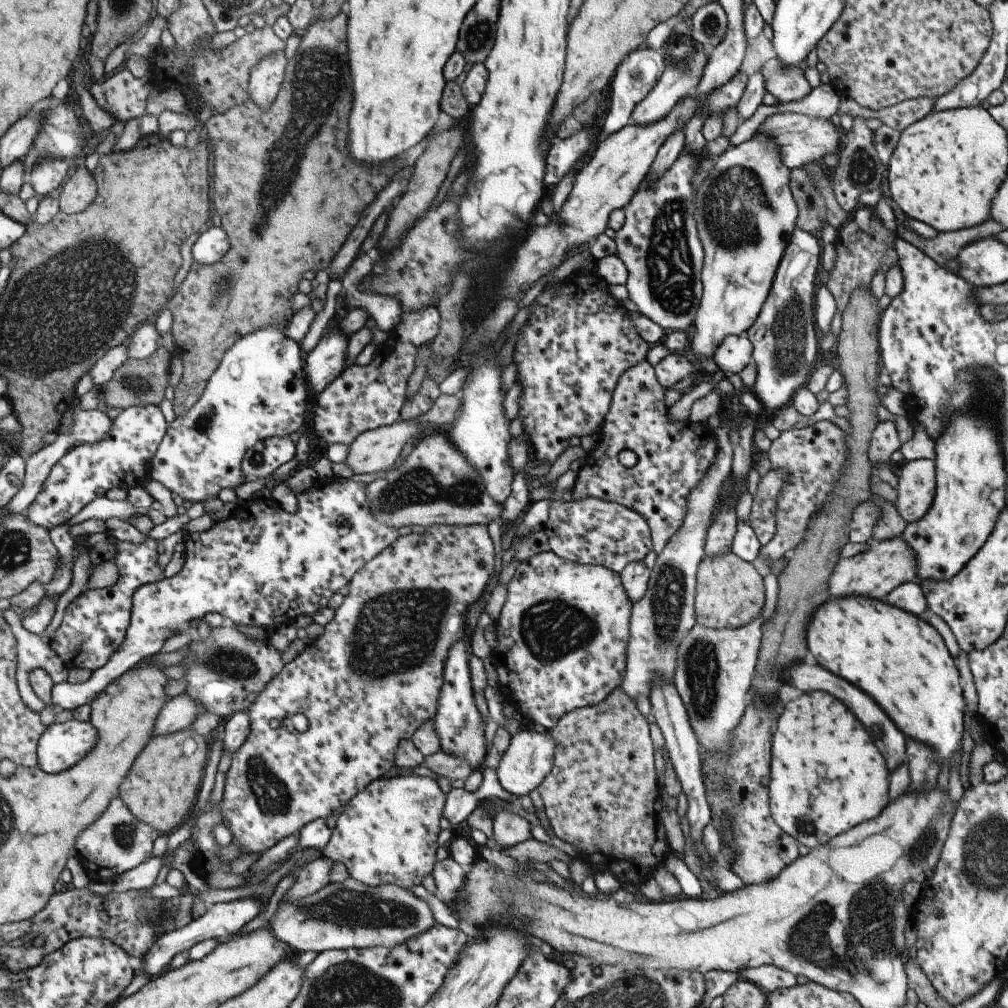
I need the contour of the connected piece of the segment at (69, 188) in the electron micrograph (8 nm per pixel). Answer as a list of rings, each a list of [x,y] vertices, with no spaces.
[[[85,166],[77,167],[74,174],[59,187],[54,195],[58,201],[59,211],[65,215],[77,214],[87,208],[95,198],[94,178],[85,170]]]

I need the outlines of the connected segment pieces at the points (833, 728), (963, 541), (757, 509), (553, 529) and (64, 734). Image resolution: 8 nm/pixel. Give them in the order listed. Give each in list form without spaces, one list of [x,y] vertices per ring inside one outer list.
[[[811,691],[784,705],[771,736],[768,796],[771,818],[785,834],[807,848],[822,847],[843,830],[875,818],[889,802],[887,792],[887,770],[881,754],[839,700],[825,692]]]
[[[975,408],[967,412],[953,412],[943,434],[934,441],[935,494],[931,506],[915,522],[907,523],[901,536],[907,548],[915,554],[917,582],[921,580],[949,580],[983,546],[991,534],[997,516],[1006,506],[1003,494],[1005,466],[997,436],[997,426],[989,414],[979,414]]]
[[[770,468],[757,482],[749,512],[749,526],[755,533],[760,546],[766,545],[775,534],[775,504],[781,494],[785,470]]]
[[[574,498],[569,502],[560,502],[555,500],[551,502],[548,508],[548,518],[543,526],[543,532],[547,536],[547,544],[553,554],[576,562],[577,564],[597,564],[603,565],[609,570],[618,573],[629,562],[639,562],[649,550],[652,549],[652,542],[647,523],[637,512],[627,510],[624,506],[619,506],[612,502],[597,500],[597,498]]]
[[[70,719],[45,727],[36,744],[37,768],[59,774],[79,762],[97,742],[97,730],[87,722]]]

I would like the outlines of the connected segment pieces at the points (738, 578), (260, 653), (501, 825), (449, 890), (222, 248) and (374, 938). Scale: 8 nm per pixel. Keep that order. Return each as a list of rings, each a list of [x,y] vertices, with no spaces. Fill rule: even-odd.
[[[732,552],[703,557],[696,568],[694,618],[703,628],[736,629],[761,614],[764,593],[763,575],[756,564],[743,562]]]
[[[228,622],[221,627],[211,627],[205,640],[196,638],[193,642],[185,644],[182,650],[185,652],[185,656],[178,666],[183,666],[183,670],[185,670],[182,677],[187,684],[184,694],[187,694],[199,708],[219,717],[249,710],[249,706],[259,696],[259,692],[265,688],[265,684],[269,680],[273,680],[273,676],[279,674],[284,665],[279,653],[271,643],[263,642],[263,640],[249,640],[239,632],[237,625]]]
[[[499,808],[493,816],[492,837],[499,852],[509,850],[523,840],[533,839],[528,821],[503,808]]]
[[[447,856],[441,861],[437,861],[430,873],[436,884],[435,897],[444,905],[453,906],[459,888],[463,886],[466,868],[459,866],[453,858]]]
[[[211,226],[205,232],[199,233],[197,240],[192,244],[192,264],[213,266],[223,258],[228,246],[226,232],[223,232],[221,227]]]
[[[349,876],[299,900],[280,898],[272,921],[267,926],[273,934],[297,953],[353,947],[393,948],[425,932],[435,922],[429,906],[408,889],[390,884],[365,886]]]

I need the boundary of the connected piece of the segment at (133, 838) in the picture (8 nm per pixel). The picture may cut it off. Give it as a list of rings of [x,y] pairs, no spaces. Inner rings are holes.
[[[113,798],[109,802],[109,806],[101,812],[101,816],[91,826],[87,826],[85,830],[79,832],[79,836],[75,840],[77,844],[73,848],[77,850],[75,857],[86,872],[97,872],[97,870],[105,868],[105,870],[111,870],[117,876],[151,858],[152,845],[158,836],[160,835],[157,830],[139,822],[123,806],[123,802],[119,798]]]

